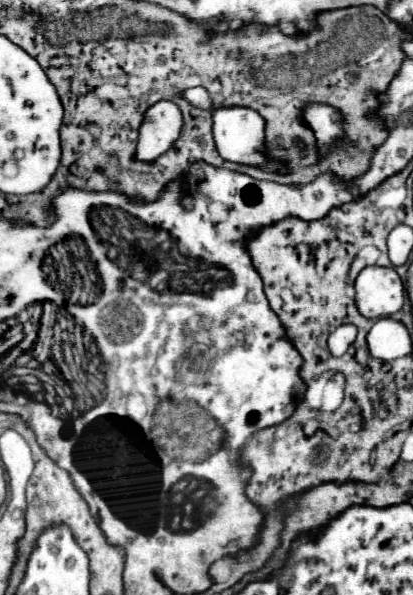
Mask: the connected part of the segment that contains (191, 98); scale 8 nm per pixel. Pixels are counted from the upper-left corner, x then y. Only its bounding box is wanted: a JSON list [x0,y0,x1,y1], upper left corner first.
[183,87,209,109]

